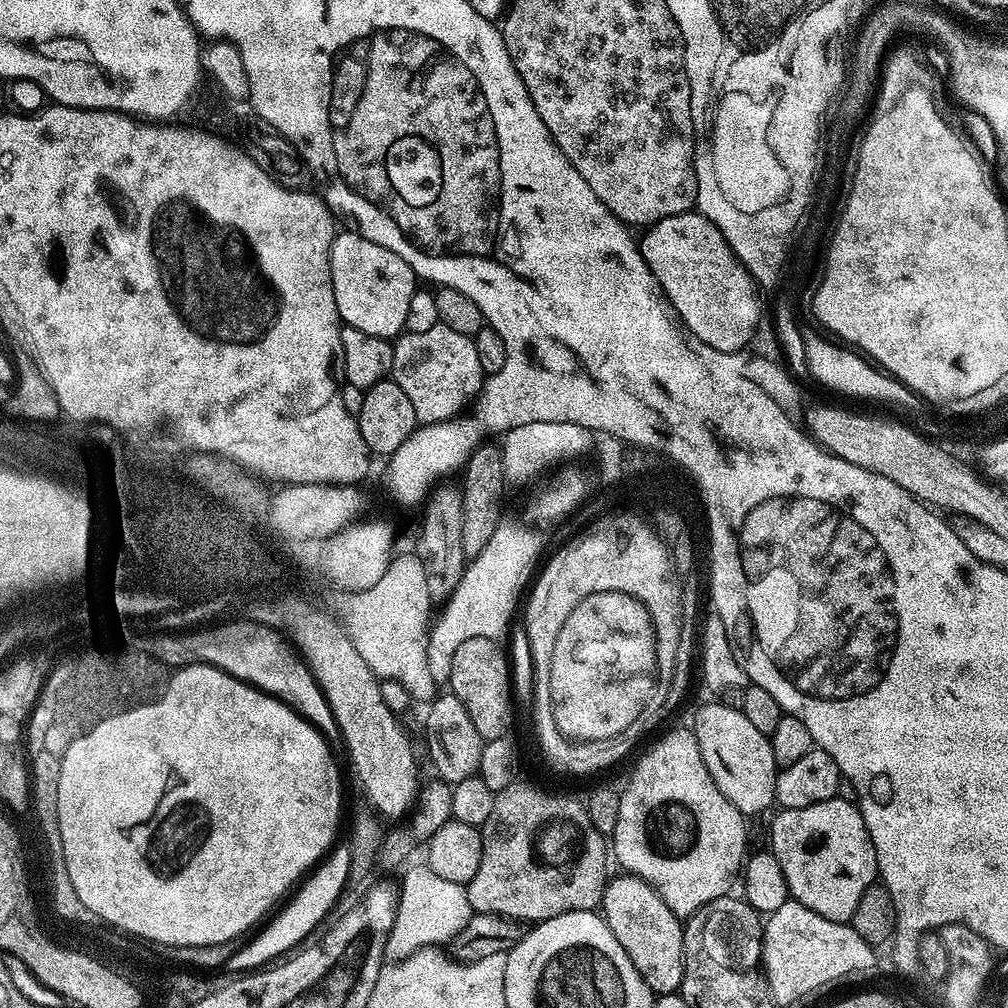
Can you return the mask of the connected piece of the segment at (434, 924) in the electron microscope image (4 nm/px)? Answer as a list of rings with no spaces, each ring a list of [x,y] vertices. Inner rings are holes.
[[[426,866],[410,867],[403,869],[404,881],[398,884],[396,917],[384,947],[385,957],[392,962],[404,960],[423,948],[447,945],[474,915],[465,885],[441,878]]]

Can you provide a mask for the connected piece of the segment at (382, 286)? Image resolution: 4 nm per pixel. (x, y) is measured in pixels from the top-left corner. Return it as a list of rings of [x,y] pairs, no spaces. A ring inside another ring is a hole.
[[[355,230],[337,231],[332,237],[332,249],[328,255],[334,302],[338,306],[341,321],[362,334],[374,334],[391,341],[405,331],[406,313],[410,298],[418,290],[418,277],[414,269],[394,250],[370,242]]]

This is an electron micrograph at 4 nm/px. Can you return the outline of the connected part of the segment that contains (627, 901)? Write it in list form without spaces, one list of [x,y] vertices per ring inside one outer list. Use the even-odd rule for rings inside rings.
[[[619,874],[607,881],[604,886],[602,901],[602,915],[614,938],[618,938],[618,946],[626,950],[626,958],[634,962],[634,970],[642,974],[646,986],[650,986],[653,994],[665,996],[671,992],[679,993],[682,974],[684,973],[684,925],[681,917],[675,916],[666,906],[660,895],[650,887],[640,876],[633,874]]]

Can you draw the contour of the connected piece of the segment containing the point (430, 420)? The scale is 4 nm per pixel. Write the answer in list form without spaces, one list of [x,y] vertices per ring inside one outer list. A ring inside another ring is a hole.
[[[435,324],[423,334],[405,331],[392,344],[392,353],[391,379],[410,398],[420,424],[437,424],[459,417],[463,413],[460,411],[477,399],[484,386],[486,377],[482,366],[478,366],[478,350],[474,350],[472,337],[458,334],[458,330],[450,330],[445,324]]]

